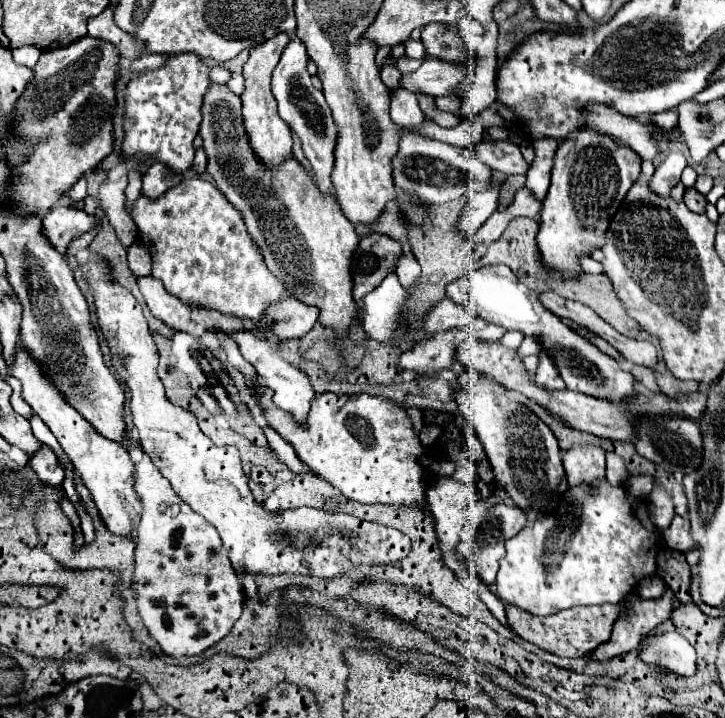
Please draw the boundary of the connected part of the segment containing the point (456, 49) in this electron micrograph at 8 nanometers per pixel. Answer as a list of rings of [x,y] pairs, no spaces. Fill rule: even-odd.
[[[444,24],[424,26],[422,42],[426,46],[426,56],[452,60],[452,62],[464,62],[466,56],[470,54],[464,38]]]

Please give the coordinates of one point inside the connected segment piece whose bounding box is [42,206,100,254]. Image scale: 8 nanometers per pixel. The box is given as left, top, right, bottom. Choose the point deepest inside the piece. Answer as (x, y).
(63, 224)

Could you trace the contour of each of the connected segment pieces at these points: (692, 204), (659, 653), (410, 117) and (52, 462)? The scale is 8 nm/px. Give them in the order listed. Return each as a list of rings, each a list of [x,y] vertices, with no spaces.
[[[690,186],[690,188],[686,188],[686,192],[684,192],[684,204],[686,204],[692,212],[702,214],[704,208],[706,208],[706,196],[700,194],[694,186]]]
[[[676,632],[648,636],[642,644],[642,658],[650,664],[660,664],[680,676],[692,676],[696,670],[696,650],[688,640]]]
[[[402,88],[392,94],[392,104],[390,104],[390,118],[404,128],[418,128],[426,122],[426,116],[422,114],[416,96]]]
[[[40,446],[32,456],[30,456],[30,468],[50,486],[60,488],[62,480],[64,480],[64,470],[62,466],[58,466],[58,458],[56,454],[48,448],[48,446]]]

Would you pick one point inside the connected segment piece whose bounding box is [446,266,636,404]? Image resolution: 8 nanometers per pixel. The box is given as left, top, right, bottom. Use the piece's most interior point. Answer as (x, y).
(493, 292)

